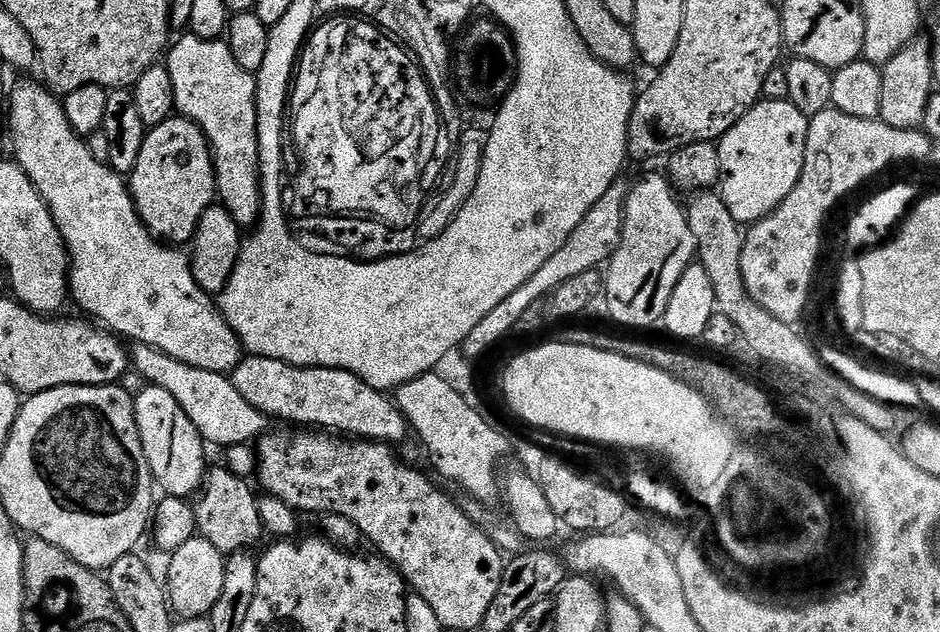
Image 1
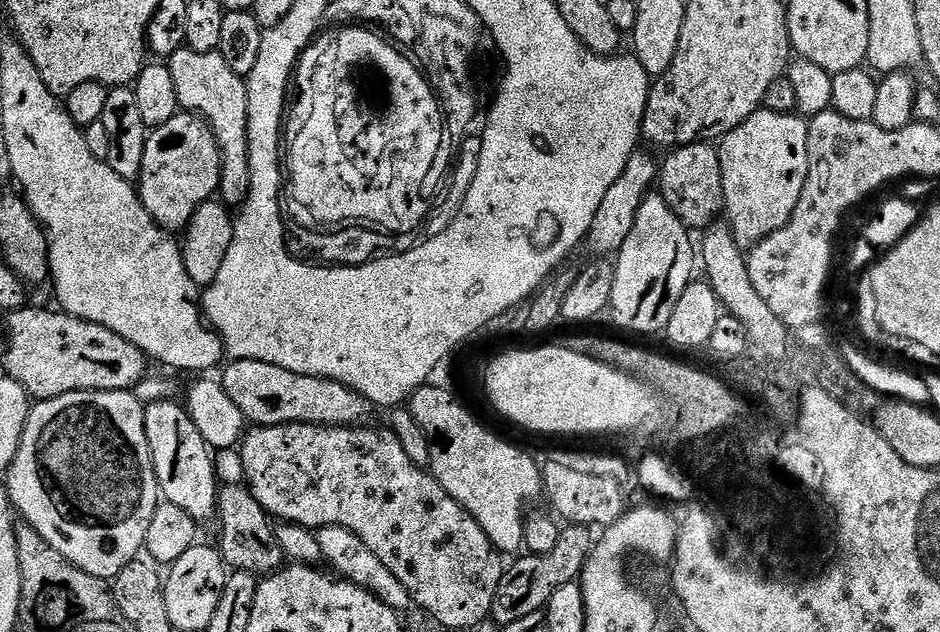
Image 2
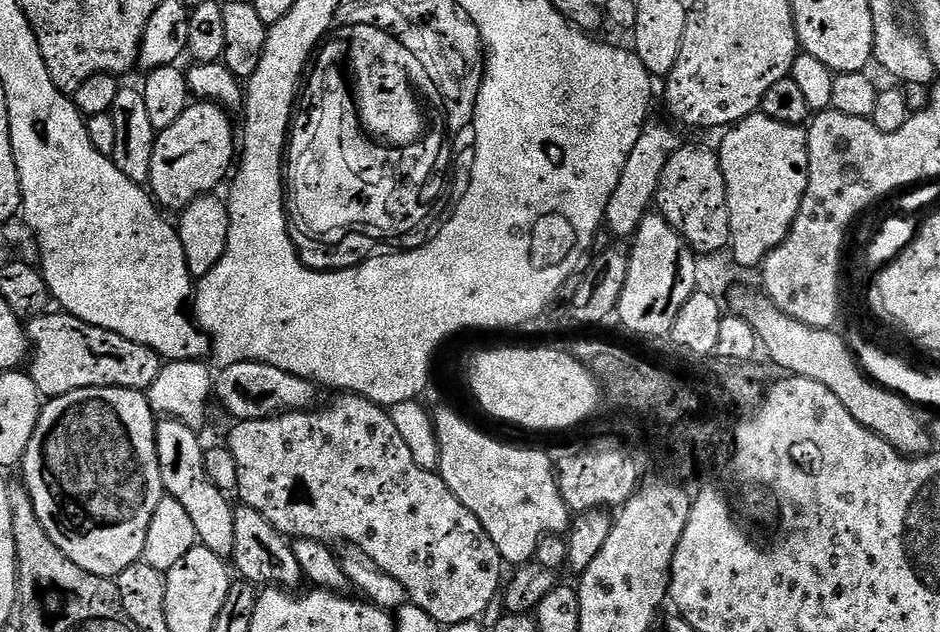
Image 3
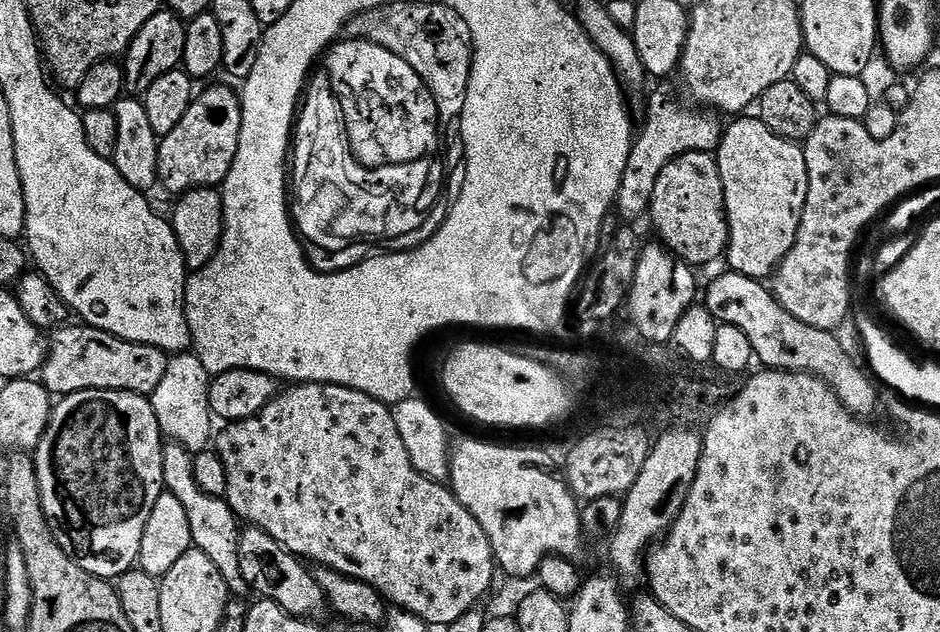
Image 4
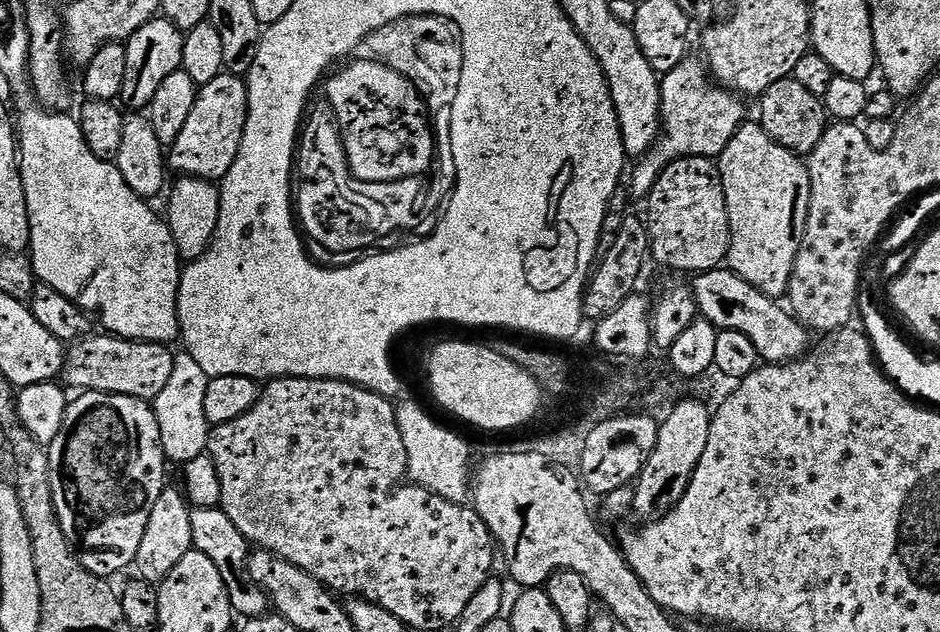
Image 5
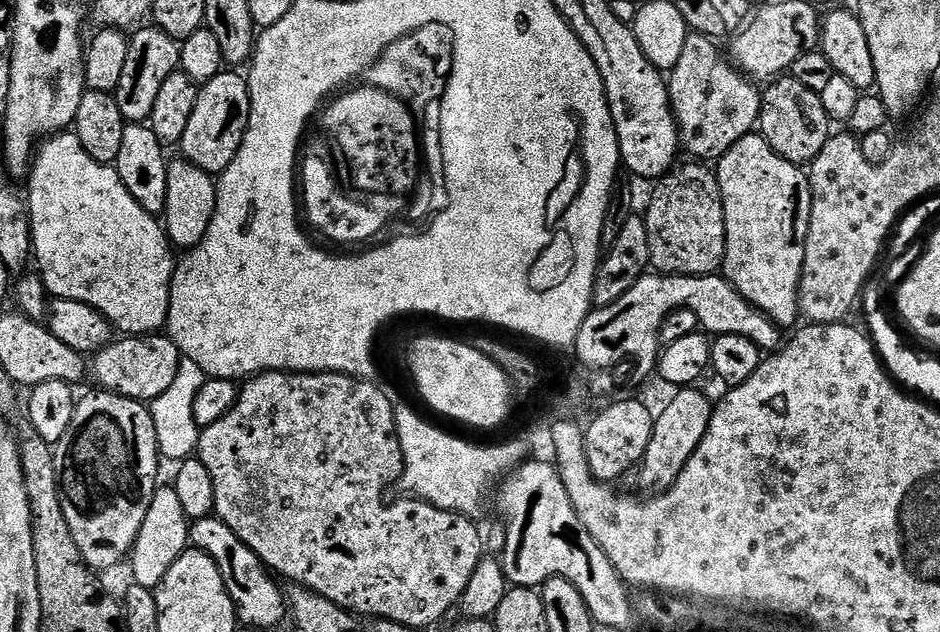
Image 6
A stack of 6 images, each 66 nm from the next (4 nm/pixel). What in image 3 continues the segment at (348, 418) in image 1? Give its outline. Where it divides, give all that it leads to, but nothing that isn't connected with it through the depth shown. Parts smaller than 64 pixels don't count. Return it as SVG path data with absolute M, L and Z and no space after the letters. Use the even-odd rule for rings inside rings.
M238 362L234 366L223 366L219 371L214 376L215 403L217 400L236 422L265 420L284 412L306 412L317 403L317 385L311 380L286 374L286 370L278 370L278 366L266 366L262 362Z

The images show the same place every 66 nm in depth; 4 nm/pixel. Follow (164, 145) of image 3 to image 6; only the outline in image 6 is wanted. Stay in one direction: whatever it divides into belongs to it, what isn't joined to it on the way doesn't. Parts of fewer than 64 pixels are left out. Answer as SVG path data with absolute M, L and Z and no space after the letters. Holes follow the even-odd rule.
M236 70L219 72L210 82L200 88L198 102L194 102L194 114L186 126L186 134L182 134L178 148L182 150L183 159L189 160L202 170L219 174L234 162L240 153L242 142L246 138L246 130L250 122L250 90L248 81Z

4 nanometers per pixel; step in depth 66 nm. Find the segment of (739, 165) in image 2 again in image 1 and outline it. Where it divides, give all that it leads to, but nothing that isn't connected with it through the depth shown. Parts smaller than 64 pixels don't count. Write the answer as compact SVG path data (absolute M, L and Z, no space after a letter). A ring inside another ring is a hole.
M761 99L747 114L742 117L718 141L720 150L720 179L718 181L719 196L726 204L726 209L741 226L751 226L770 215L774 209L786 202L790 190L798 186L798 178L802 178L802 166L806 158L806 138L808 137L809 117L798 110L792 101Z

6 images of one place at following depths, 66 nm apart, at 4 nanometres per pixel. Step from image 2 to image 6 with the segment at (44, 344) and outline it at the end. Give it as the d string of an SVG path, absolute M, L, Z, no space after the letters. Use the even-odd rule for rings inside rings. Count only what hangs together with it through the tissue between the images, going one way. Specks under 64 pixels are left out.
M167 334L129 336L113 339L90 360L90 374L105 392L113 392L131 400L151 402L164 394L177 377L182 357L176 343Z

